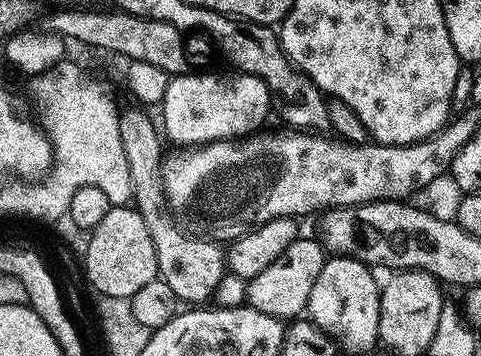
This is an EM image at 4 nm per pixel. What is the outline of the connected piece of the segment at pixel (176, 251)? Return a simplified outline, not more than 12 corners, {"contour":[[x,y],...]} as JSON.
{"contour":[[135,204],[157,250],[160,278],[178,301],[205,305],[227,274],[216,242]]}

